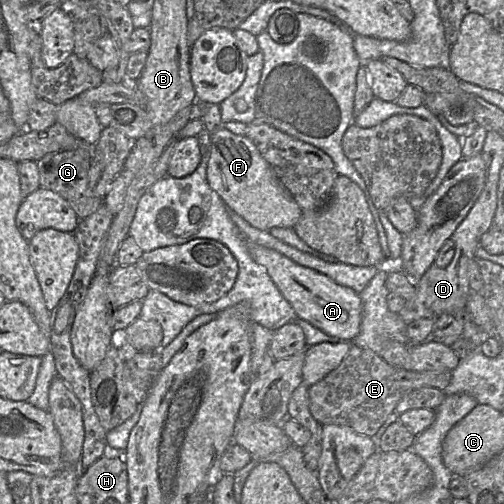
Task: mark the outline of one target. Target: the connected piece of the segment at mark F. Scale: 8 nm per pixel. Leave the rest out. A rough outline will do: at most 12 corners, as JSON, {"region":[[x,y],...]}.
{"region":[[213,131],[207,182],[259,230],[303,212],[254,143]]}

